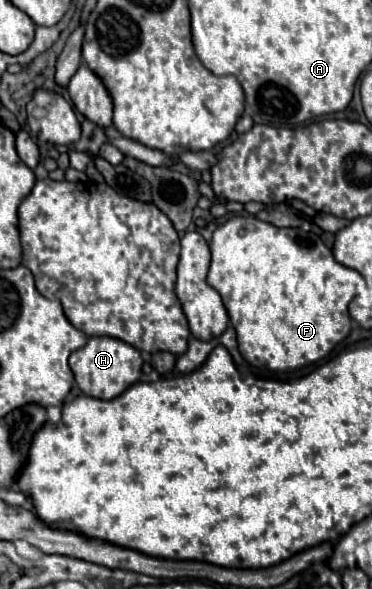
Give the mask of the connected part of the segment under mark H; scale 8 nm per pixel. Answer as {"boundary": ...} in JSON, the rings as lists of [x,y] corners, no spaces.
{"boundary":[[[91,337],[85,347],[73,351],[69,357],[69,367],[75,375],[79,389],[85,395],[97,399],[113,399],[119,393],[123,393],[127,387],[137,383],[141,375],[141,365],[143,365],[141,353],[135,347],[127,345],[125,341],[109,337]]]}

